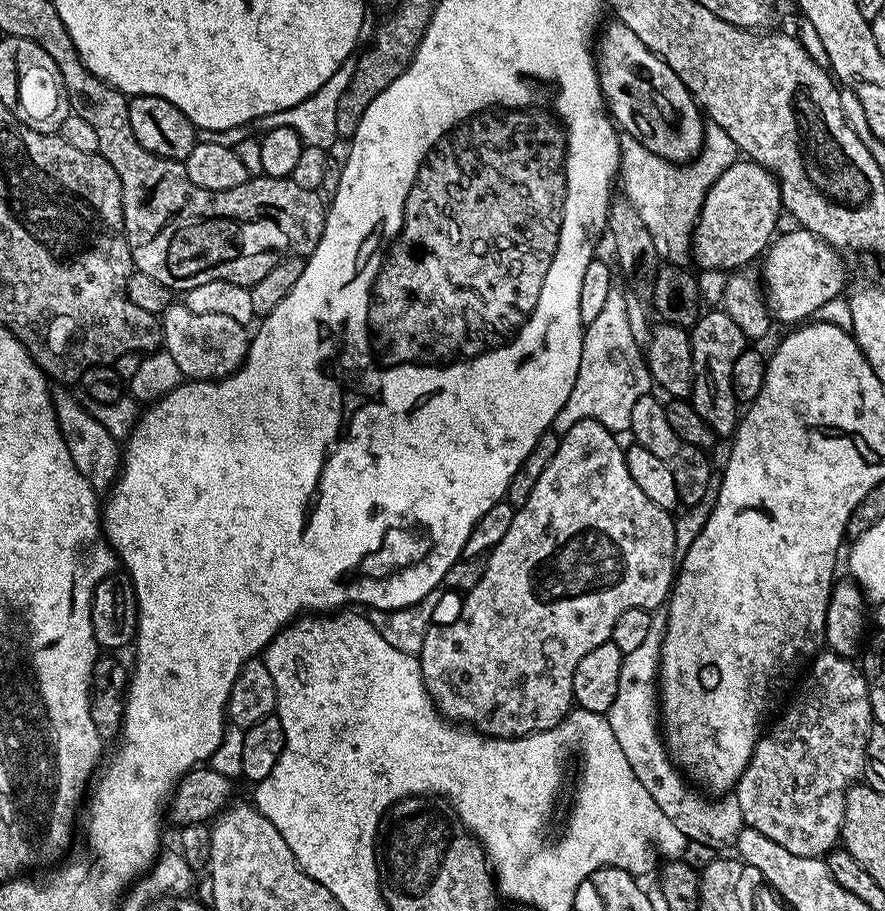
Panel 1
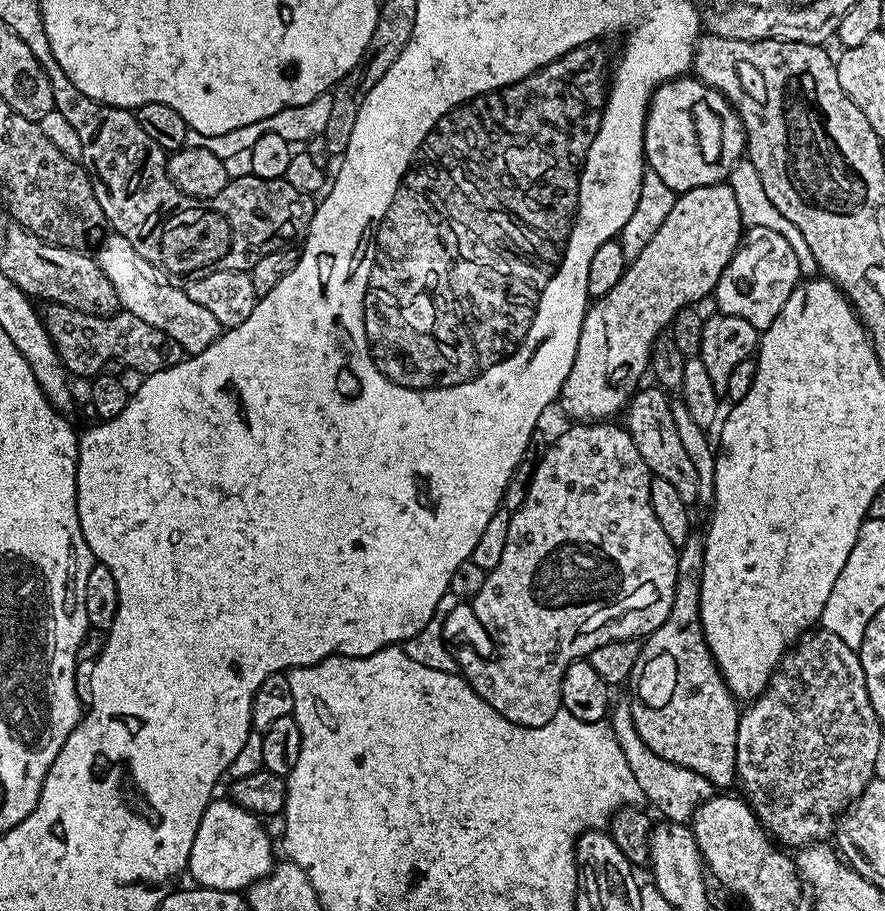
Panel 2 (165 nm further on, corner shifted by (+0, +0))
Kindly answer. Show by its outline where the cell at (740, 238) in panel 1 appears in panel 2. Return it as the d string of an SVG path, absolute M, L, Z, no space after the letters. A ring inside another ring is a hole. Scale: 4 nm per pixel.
M728 182L698 186L689 192L677 195L666 222L658 226L658 234L646 242L642 254L638 254L622 274L618 286L610 294L597 296L588 305L588 312L578 334L578 350L574 354L574 366L562 386L558 397L558 408L561 408L576 422L604 422L615 412L623 413L628 401L641 387L644 372L649 371L652 359L652 343L671 325L673 318L683 308L693 307L703 296L713 295L716 283L726 270L730 258L734 258L741 239L746 231L739 214L734 190Z

